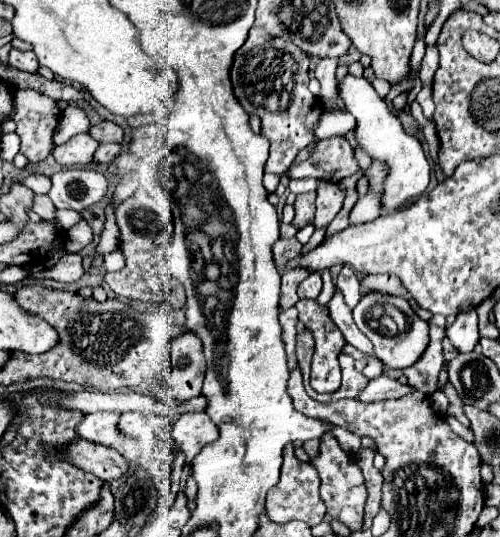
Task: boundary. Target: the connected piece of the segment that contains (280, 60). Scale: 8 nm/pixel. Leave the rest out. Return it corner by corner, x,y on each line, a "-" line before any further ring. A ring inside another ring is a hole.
251,28
247,42
235,52
231,84
239,104
249,114
257,114
261,118
261,134
271,142
265,172
287,172
297,152
315,140
313,130
323,114
319,98
307,88
309,56
295,44
279,40
263,28

